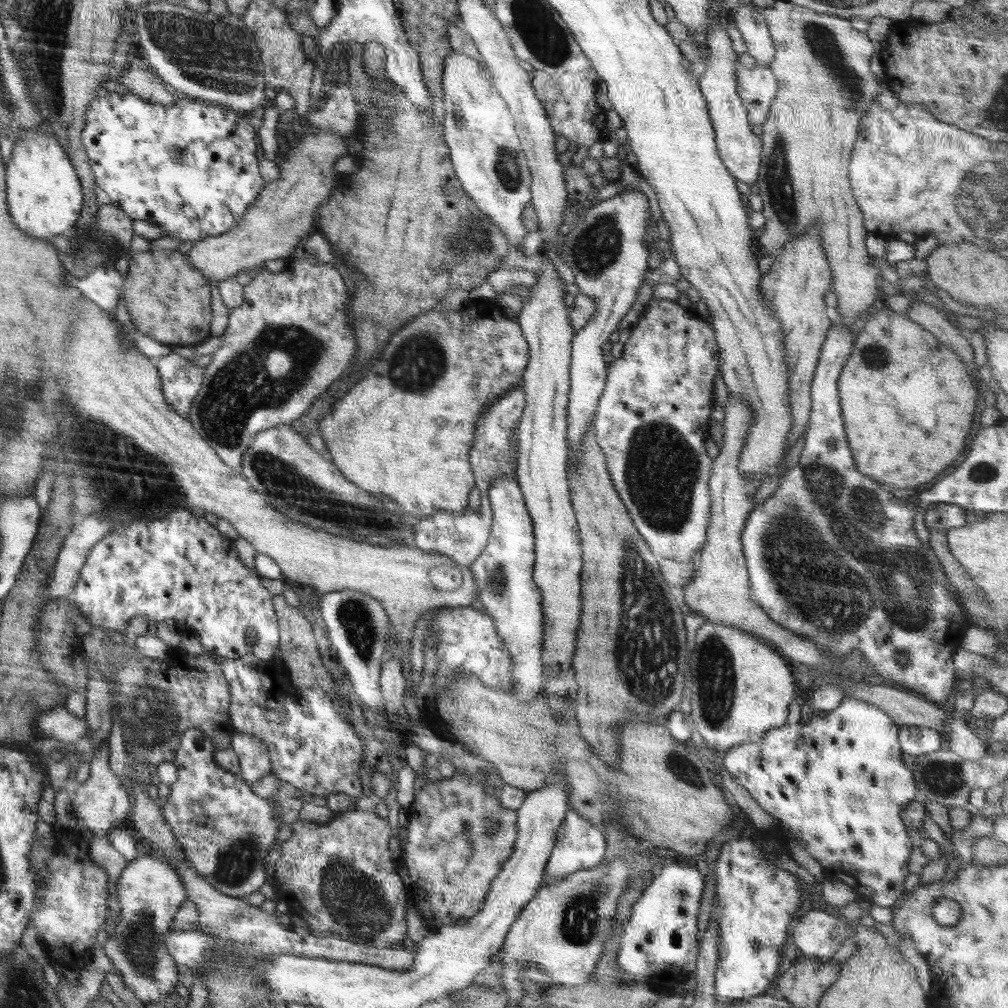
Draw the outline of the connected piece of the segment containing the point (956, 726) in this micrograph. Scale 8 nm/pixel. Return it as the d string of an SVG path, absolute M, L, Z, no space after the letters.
M956 712L951 714L951 720L943 731L950 737L950 750L959 754L964 760L974 762L987 756L988 747L969 728L961 714Z

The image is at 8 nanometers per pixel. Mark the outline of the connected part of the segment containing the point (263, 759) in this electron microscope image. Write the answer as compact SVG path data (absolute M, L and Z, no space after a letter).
M236 732L230 747L238 755L241 767L238 776L246 784L251 785L271 773L270 751L258 736Z

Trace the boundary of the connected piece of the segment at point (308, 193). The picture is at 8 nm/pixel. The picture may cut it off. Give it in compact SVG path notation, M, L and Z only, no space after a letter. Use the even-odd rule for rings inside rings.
M320 128L314 134L306 132L304 138L291 145L285 154L286 159L278 163L278 180L266 183L256 202L248 207L242 219L229 232L197 241L186 256L188 264L198 272L202 272L202 276L209 284L220 284L242 270L252 273L268 260L290 259L292 254L299 250L301 240L315 230L316 211L318 207L322 207L322 203L328 202L330 193L336 188L340 173L334 170L334 163L342 155L349 154L347 144L346 138L334 132L324 132Z

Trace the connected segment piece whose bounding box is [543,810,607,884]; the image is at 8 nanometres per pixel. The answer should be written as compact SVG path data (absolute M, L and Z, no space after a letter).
M568 810L564 820L562 820L562 826L558 829L552 854L546 863L543 884L559 881L566 875L570 875L570 873L580 869L598 867L604 859L606 847L607 843L605 842L605 834L602 832L602 828L593 825L584 816L580 816L576 810Z

